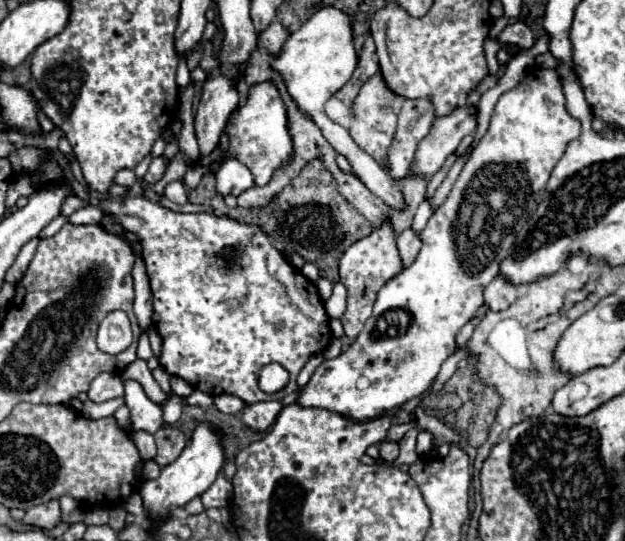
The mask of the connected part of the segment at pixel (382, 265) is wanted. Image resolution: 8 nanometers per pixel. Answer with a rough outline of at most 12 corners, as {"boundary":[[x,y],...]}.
{"boundary":[[383,220],[339,262],[347,288],[341,316],[355,338],[379,288],[401,266],[395,234]]}

